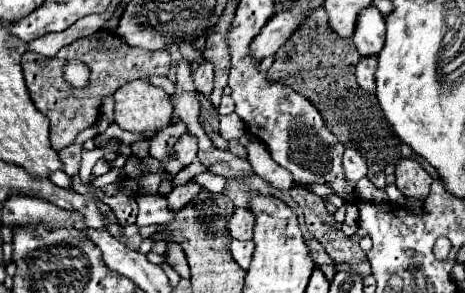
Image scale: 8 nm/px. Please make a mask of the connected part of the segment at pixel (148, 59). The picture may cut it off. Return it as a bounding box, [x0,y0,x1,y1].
[22,31,170,151]

